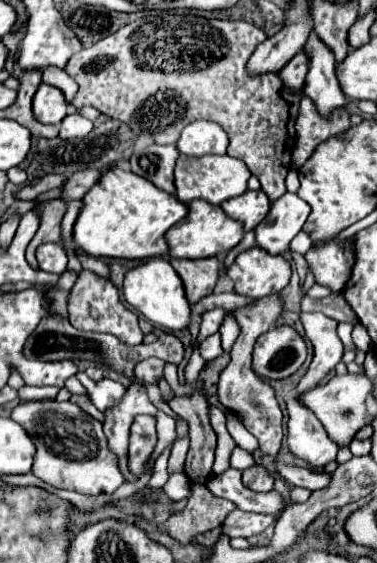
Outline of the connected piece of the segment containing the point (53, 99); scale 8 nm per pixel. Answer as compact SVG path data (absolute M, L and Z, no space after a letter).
M40 84L34 96L34 118L42 124L60 124L66 116L66 100L64 94L48 84Z

